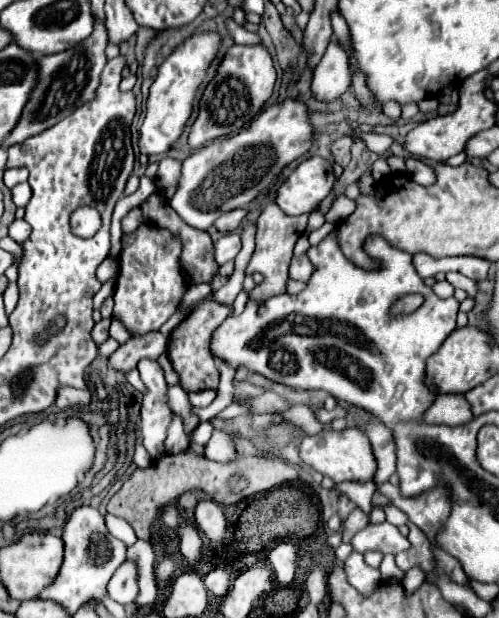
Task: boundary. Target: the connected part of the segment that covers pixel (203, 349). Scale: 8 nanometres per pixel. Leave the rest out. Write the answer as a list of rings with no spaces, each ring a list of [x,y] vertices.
[[[205,302],[201,304],[195,312],[191,312],[169,336],[169,344],[167,344],[167,356],[171,360],[173,370],[179,376],[179,386],[185,392],[199,392],[205,388],[217,390],[219,384],[219,370],[215,366],[215,358],[209,350],[211,346],[211,334],[213,330],[219,328],[219,324],[227,318],[229,308],[215,304],[215,302]]]

